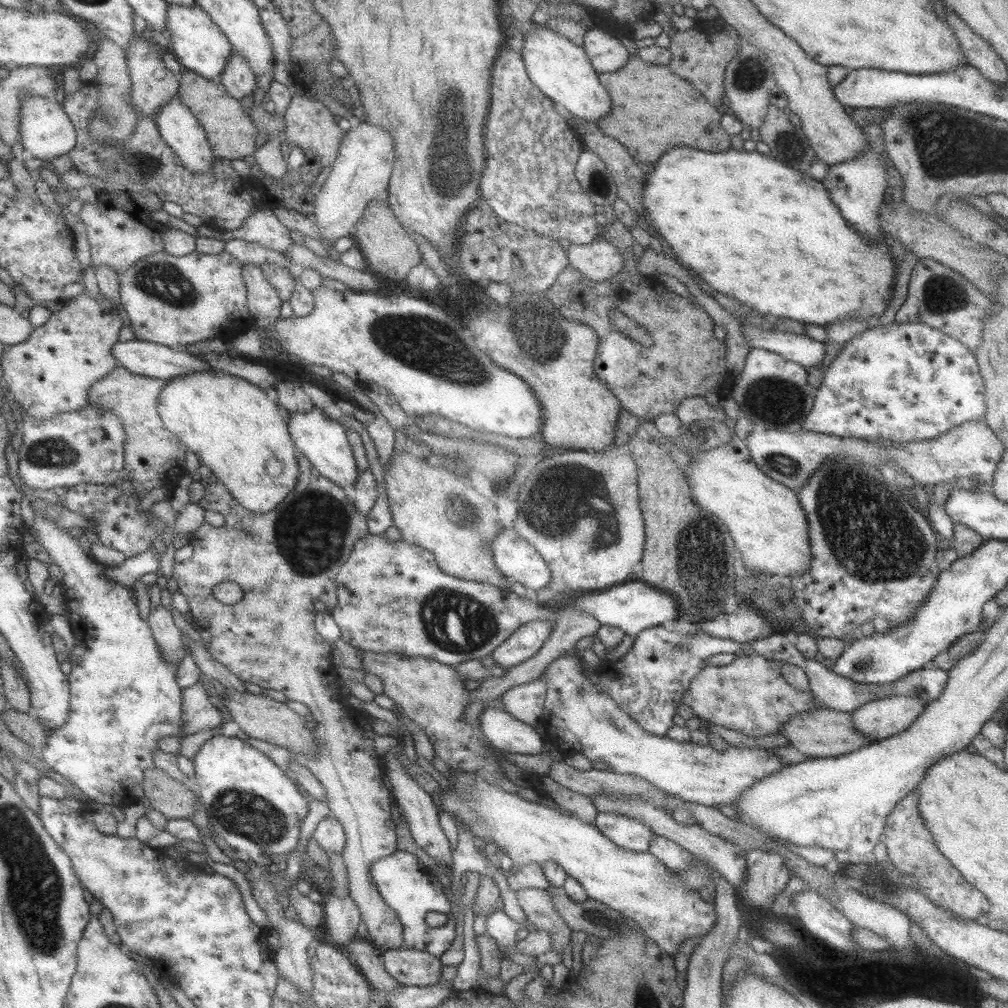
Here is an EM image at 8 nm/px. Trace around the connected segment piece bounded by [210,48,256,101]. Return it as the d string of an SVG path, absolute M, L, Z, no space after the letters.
M232 48L223 70L210 79L211 82L221 84L229 96L239 101L243 96L251 94L256 88L255 77L247 59L244 59L243 56Z

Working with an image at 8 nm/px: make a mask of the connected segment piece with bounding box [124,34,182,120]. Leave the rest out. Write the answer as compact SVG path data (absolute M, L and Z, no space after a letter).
M142 35L141 38L135 38L135 36L131 36L131 40L129 40L129 45L128 47L124 50L125 53L125 62L126 62L126 67L127 67L127 72L131 81L131 88L130 88L130 100L132 102L133 105L135 105L144 115L147 115L151 120L154 116L154 114L156 113L156 110L159 107L162 107L163 104L168 103L168 100L172 97L178 94L178 77L179 75L181 75L181 72L179 72L179 74L173 74L171 73L171 71L168 71L167 68L165 67L165 65L163 64L163 61L161 60L161 57L159 57L159 54L157 54L156 49L158 49L159 47L157 47L156 45L152 44L149 40L148 40L148 36Z

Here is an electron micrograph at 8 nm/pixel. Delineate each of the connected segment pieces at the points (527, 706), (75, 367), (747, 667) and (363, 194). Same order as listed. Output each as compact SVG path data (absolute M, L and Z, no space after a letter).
M542 677L515 685L498 698L501 711L507 712L511 719L535 728L543 714L545 693L546 684Z
M82 281L81 293L65 302L57 312L53 312L47 322L33 328L29 338L22 343L8 345L2 352L2 378L1 382L7 387L10 396L18 406L22 406L29 416L47 418L55 416L58 412L69 412L83 408L87 402L87 392L93 382L106 376L113 368L118 366L111 354L111 346L117 342L119 328L122 327L122 318L116 311L104 312L97 300L87 295Z
M756 652L737 655L725 666L706 664L691 678L690 686L683 693L680 702L686 704L693 711L694 717L754 738L769 734L776 735L779 728L789 720L789 716L817 708L814 706L809 689L797 690L787 684L787 681L781 676L780 664L774 660L767 660Z
M360 122L355 130L344 132L337 158L320 190L314 195L312 221L319 237L333 245L341 237L351 236L368 202L379 198L388 187L395 160L390 133L382 128Z

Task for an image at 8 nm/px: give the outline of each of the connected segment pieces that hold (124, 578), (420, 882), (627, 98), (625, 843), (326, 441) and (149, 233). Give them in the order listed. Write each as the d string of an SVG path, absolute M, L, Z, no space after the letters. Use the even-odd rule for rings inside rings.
M149 547L141 554L126 558L118 568L103 565L102 573L119 586L128 588L133 595L135 581L144 574L155 574L154 572L159 569L159 560L161 560L162 553Z
M396 850L381 860L375 860L371 864L370 875L384 903L395 911L400 920L403 947L427 952L431 956L441 956L455 938L455 920L449 912L450 904L443 895L443 888L431 870L417 861L415 855ZM426 912L443 912L447 918L446 923L442 926L428 927L423 920Z
M633 54L621 68L598 73L598 81L609 95L611 112L597 119L596 125L604 135L619 140L635 160L655 162L655 156L661 156L667 146L677 144L707 152L723 152L730 148L730 135L720 127L722 111L707 104L696 88L671 74L667 66L643 62Z
M598 812L594 825L615 846L632 852L648 851L649 839L655 835L643 823L620 814Z
M313 406L305 412L290 412L286 425L297 452L303 455L321 476L328 478L341 488L355 484L359 474L356 472L353 451L346 437L346 429L335 419Z
M84 203L77 213L85 226L93 266L106 265L118 275L119 272L127 270L133 262L143 260L145 256L149 256L153 252L163 252L162 234L164 230L168 229L166 225L161 226L161 223L157 222L157 228L155 228L137 218L135 220L125 218L123 224L113 224L111 218L107 216L107 210L103 210L103 212L105 214L99 214L101 216L99 218L95 203Z

